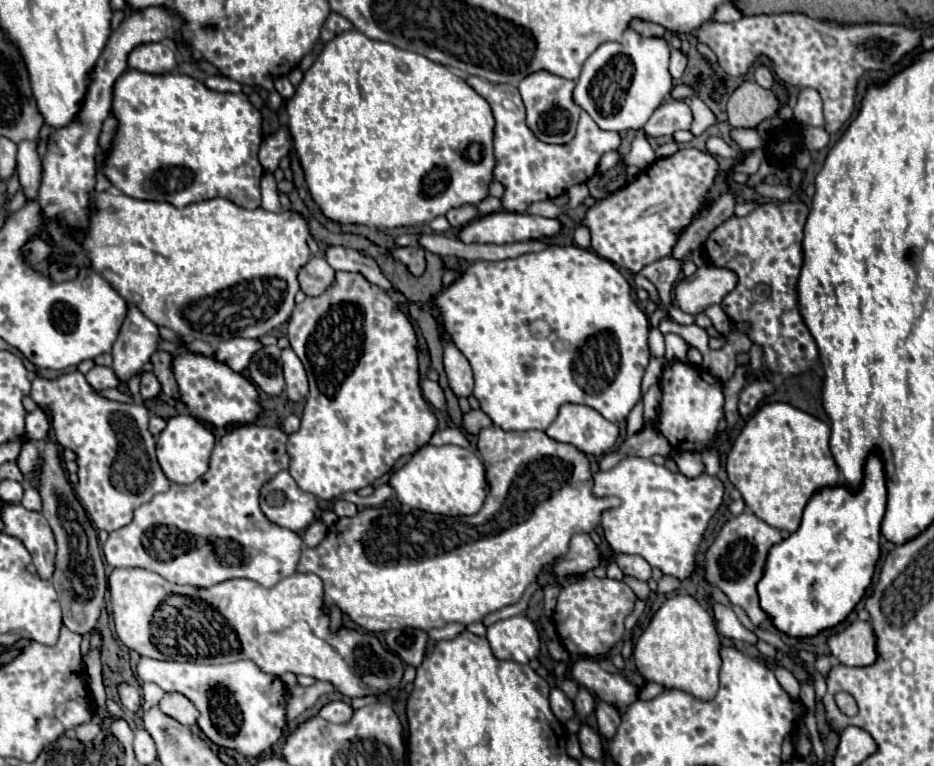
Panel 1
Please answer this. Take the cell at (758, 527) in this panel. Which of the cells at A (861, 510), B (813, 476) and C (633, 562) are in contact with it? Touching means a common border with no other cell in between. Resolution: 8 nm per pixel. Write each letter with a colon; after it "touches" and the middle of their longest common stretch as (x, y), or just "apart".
A: touches (762, 576)
B: touches (766, 522)
C: apart

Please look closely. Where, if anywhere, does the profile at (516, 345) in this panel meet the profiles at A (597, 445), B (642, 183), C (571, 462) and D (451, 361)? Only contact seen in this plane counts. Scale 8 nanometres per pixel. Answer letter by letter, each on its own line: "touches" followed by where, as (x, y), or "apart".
A: touches (584, 405)
B: touches (606, 259)
C: touches (517, 430)
D: touches (468, 361)

